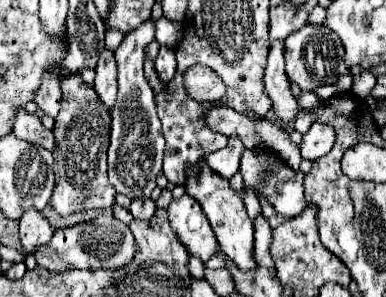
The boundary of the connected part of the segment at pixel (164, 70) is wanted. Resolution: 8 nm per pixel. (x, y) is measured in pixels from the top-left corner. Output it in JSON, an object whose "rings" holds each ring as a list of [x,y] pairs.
{"rings":[[[160,46],[160,54],[154,60],[154,64],[156,64],[156,72],[158,72],[158,76],[160,76],[162,82],[172,80],[174,72],[176,72],[176,56],[174,56],[174,50],[168,48],[168,46]]]}

